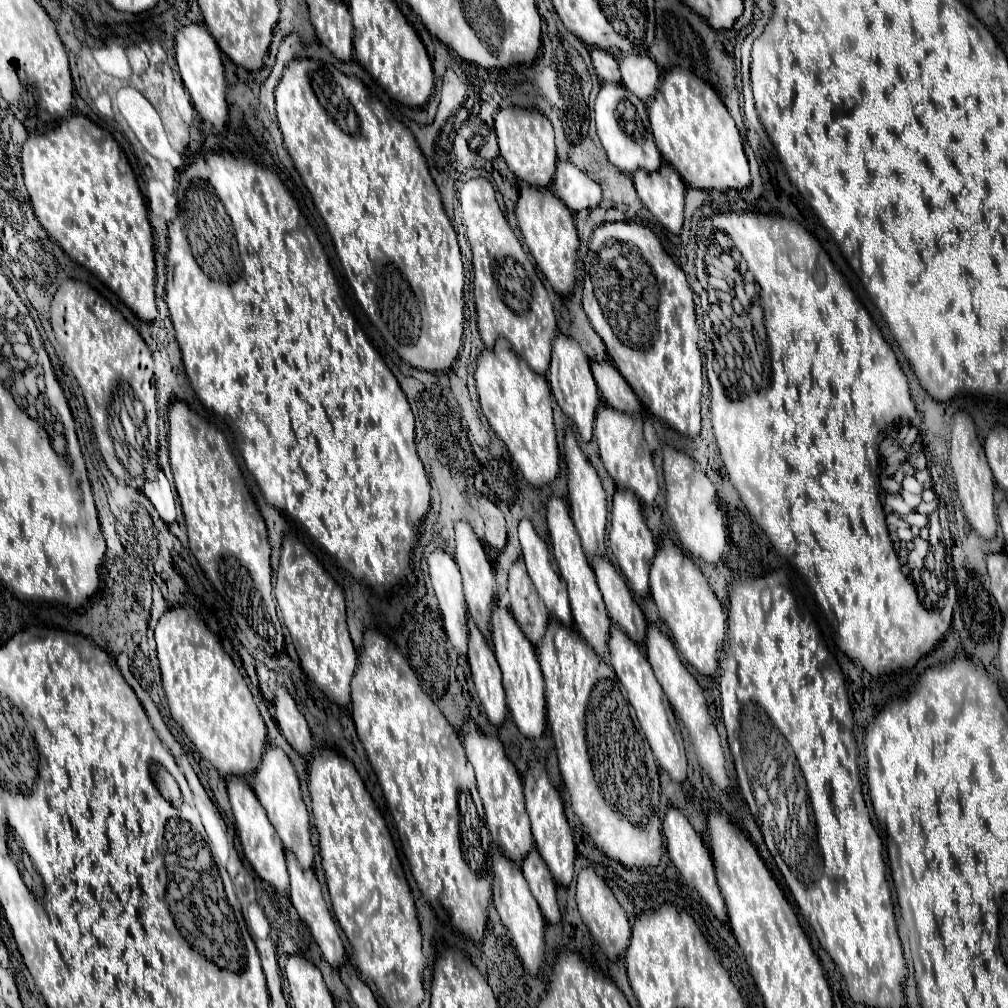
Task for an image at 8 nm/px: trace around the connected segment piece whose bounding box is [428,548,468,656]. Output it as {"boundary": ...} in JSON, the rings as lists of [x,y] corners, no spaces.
{"boundary":[[[438,548],[428,556],[428,570],[444,618],[444,630],[448,634],[448,640],[458,650],[458,654],[464,656],[468,644],[468,630],[466,630],[462,576],[458,564],[452,554]]]}

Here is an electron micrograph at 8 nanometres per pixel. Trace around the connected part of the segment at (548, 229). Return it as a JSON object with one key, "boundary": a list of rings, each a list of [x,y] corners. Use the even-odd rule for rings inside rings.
{"boundary":[[[522,184],[520,198],[516,204],[516,218],[524,242],[530,254],[534,256],[538,268],[544,272],[544,276],[548,278],[556,292],[570,294],[576,280],[576,252],[578,252],[578,234],[572,210],[562,200],[558,200],[548,188]]]}

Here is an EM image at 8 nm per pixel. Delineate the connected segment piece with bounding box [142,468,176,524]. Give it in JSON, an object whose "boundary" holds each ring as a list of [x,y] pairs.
{"boundary":[[[158,468],[158,476],[152,482],[146,482],[142,492],[146,494],[146,498],[154,504],[154,508],[158,510],[160,518],[170,524],[176,520],[176,498],[174,498],[174,490],[168,482],[168,478],[164,476],[162,468]]]}

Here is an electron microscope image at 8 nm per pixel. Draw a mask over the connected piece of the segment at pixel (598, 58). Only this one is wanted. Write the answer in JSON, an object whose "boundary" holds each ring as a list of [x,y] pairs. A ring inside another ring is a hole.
{"boundary":[[[592,48],[590,50],[592,56],[592,64],[596,70],[596,76],[602,82],[620,82],[620,70],[618,70],[618,62],[614,60],[614,56],[602,48]]]}

